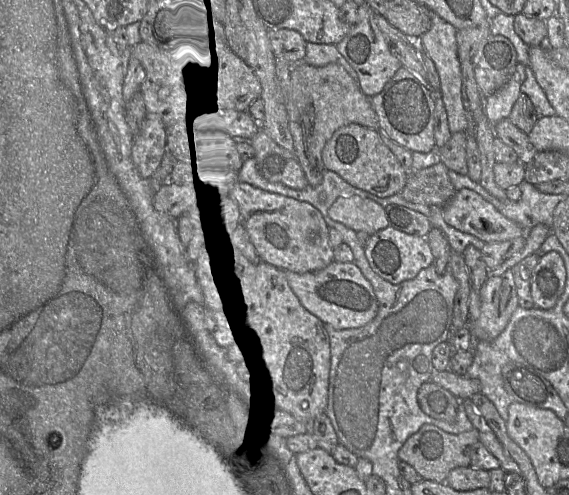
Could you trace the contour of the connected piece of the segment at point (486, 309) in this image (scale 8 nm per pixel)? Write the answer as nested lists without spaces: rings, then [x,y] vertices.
[[[513,268],[502,275],[489,277],[480,289],[480,312],[476,320],[468,324],[469,331],[477,340],[492,341],[506,328],[513,312],[519,307],[518,296],[514,281]]]

